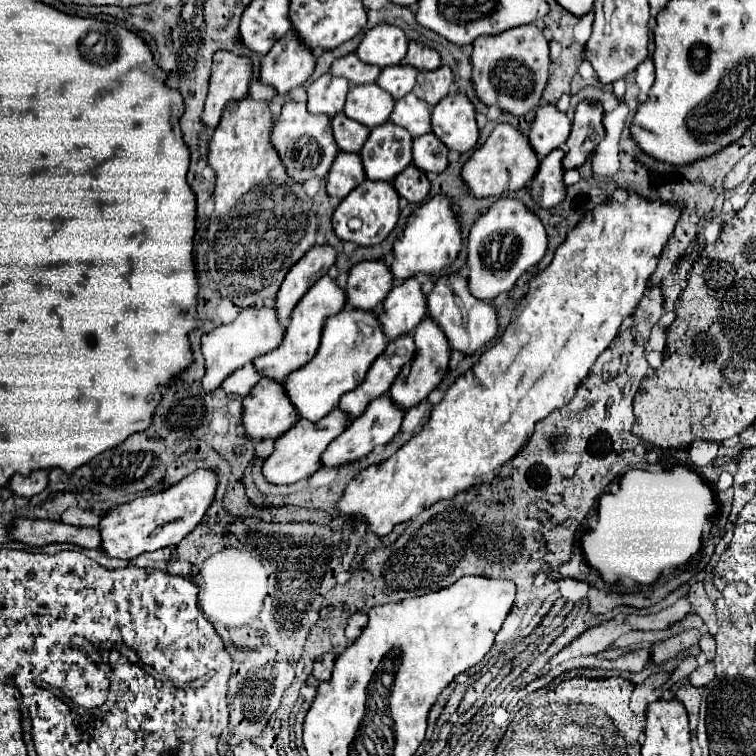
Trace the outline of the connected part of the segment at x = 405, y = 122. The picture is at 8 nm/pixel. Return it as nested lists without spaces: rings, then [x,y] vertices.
[[[414,93],[398,99],[394,105],[394,111],[390,115],[390,121],[400,127],[406,127],[412,137],[420,137],[424,133],[430,133],[432,131],[430,119],[432,119],[430,105],[426,105]]]

